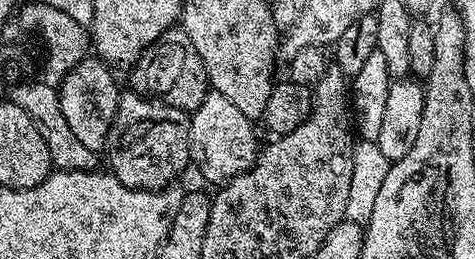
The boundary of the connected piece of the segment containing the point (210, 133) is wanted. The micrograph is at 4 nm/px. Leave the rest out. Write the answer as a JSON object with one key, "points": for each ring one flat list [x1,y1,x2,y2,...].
{"points":[[211,90,205,96,201,108,193,111,189,118,191,127,189,128,189,148,191,149,191,160,194,169,199,169,199,174,207,182,222,184,231,181,239,174,246,173,255,164,255,159,259,156,261,142,255,139,255,130,252,119,245,116,245,112,240,112,233,103,221,92]]}

